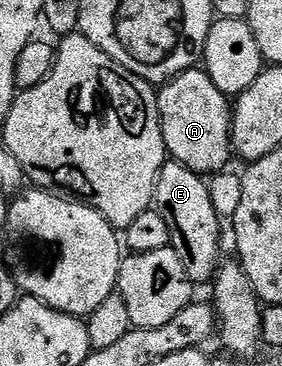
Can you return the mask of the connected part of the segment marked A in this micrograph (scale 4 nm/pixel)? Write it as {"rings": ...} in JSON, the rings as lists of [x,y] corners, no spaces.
{"rings":[[[199,67],[181,72],[172,77],[159,89],[158,110],[160,111],[160,125],[164,135],[164,146],[167,155],[178,161],[182,166],[201,174],[215,174],[229,167],[228,159],[233,159],[232,150],[232,110],[233,105],[229,97],[225,96],[218,86],[208,77],[207,72]]]}

